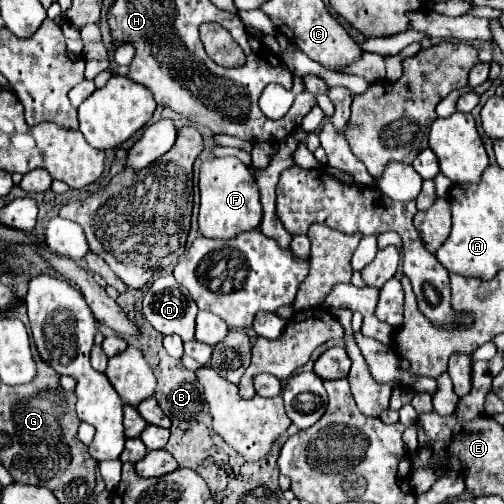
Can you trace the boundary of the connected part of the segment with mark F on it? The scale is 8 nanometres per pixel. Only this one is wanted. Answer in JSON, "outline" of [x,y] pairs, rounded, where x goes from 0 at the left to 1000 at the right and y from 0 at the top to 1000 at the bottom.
{"outline":[[[421,313],[397,333],[397,464],[409,472],[456,476],[476,460],[508,456],[520,437],[516,385],[496,333],[472,313]]]}

